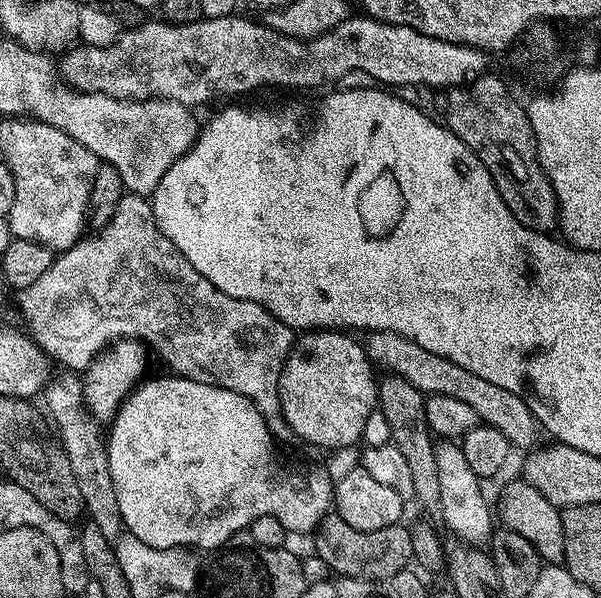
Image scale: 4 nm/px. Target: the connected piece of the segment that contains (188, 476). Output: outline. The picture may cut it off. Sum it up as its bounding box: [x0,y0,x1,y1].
[106,377,334,552]

